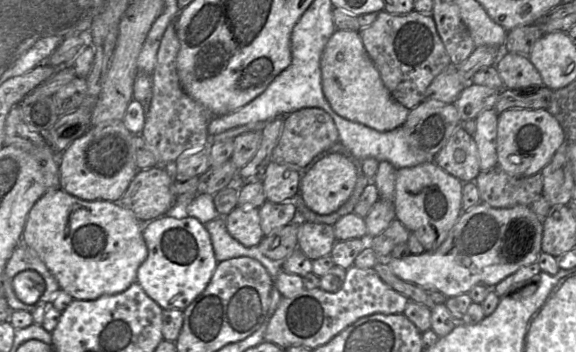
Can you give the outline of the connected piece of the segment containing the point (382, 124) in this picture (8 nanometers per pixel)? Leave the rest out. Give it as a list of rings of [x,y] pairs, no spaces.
[[[335,30],[321,56],[321,81],[327,101],[339,116],[379,132],[402,127],[410,112],[385,87],[363,45],[359,31]]]

